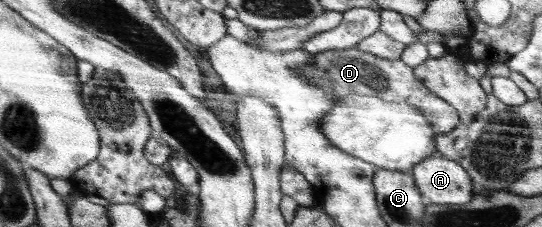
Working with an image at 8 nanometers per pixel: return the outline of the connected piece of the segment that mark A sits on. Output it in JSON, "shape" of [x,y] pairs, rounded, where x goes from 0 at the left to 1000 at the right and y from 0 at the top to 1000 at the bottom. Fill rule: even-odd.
{"shape":[[[810,670],[762,740],[768,819],[793,894],[808,903],[862,903],[878,815],[863,753],[836,700]]]}

